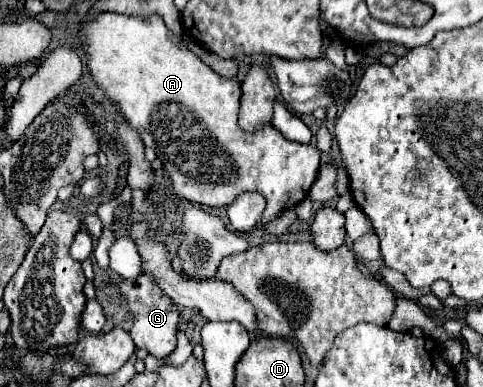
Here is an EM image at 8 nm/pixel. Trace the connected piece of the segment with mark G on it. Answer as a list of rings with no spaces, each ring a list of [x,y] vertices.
[[[111,272],[109,280],[111,280],[111,284],[115,284],[119,288],[121,296],[125,298],[127,310],[133,316],[133,326],[131,326],[129,334],[131,334],[135,346],[145,348],[155,358],[169,356],[177,346],[177,330],[179,330],[179,320],[181,320],[181,312],[179,312],[177,304],[171,302],[171,298],[167,298],[149,276],[123,278],[123,276]]]

